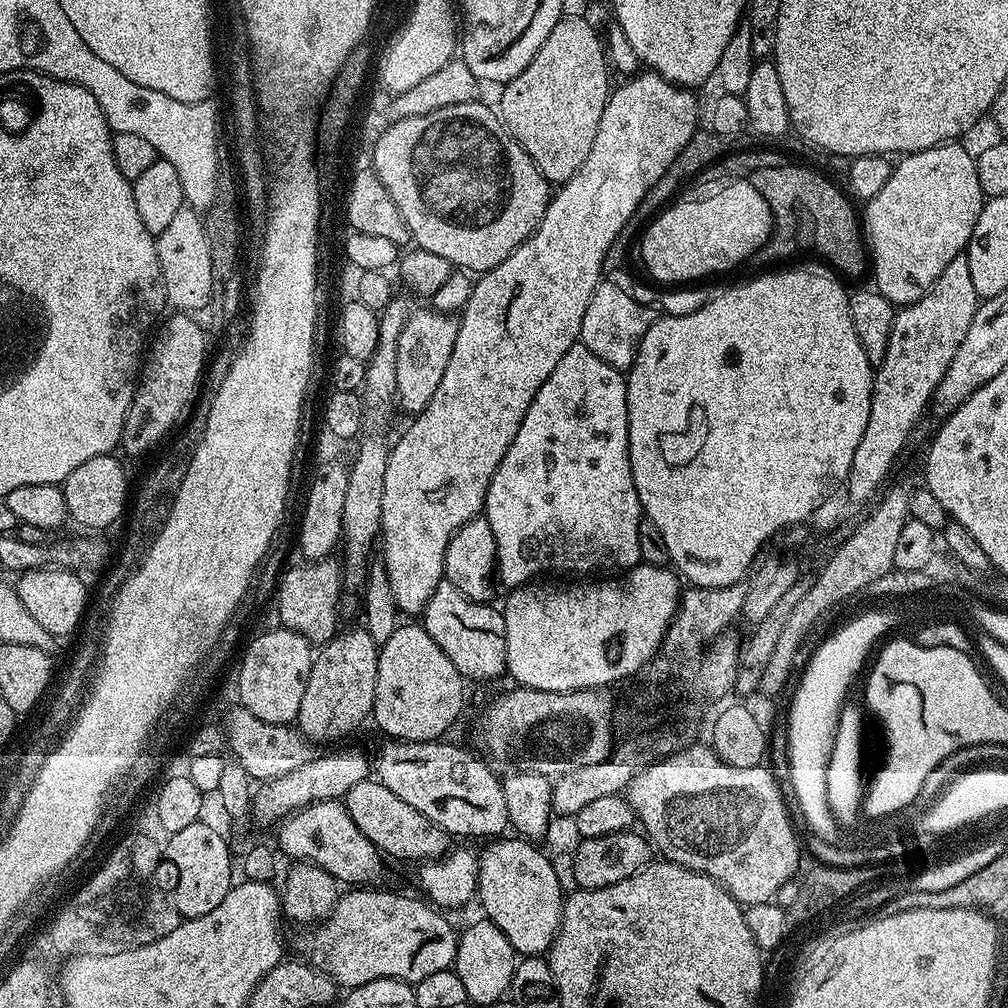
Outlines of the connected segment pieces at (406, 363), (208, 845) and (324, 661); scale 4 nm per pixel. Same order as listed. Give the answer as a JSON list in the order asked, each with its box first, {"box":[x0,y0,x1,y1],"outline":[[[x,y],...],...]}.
[{"box":[396,306,458,414],"outline":[[[425,306],[411,313],[402,326],[402,334],[398,334],[398,378],[396,393],[398,404],[409,414],[421,412],[434,398],[434,390],[438,390],[438,382],[442,382],[442,374],[446,374],[446,366],[450,366],[450,354],[454,354],[454,338],[458,334],[458,320],[455,315],[437,312],[431,306]]]},{"box":[166,823,234,918],"outline":[[[204,823],[185,826],[167,837],[166,860],[176,867],[174,903],[184,918],[210,914],[210,910],[214,910],[214,906],[218,906],[218,902],[226,898],[234,883],[232,856],[228,853],[228,844],[218,829]]]},{"box":[295,626,379,745],"outline":[[[363,626],[337,631],[331,640],[319,645],[312,658],[306,694],[302,694],[302,706],[295,718],[300,733],[313,745],[328,744],[371,717],[379,657],[379,647]]]}]

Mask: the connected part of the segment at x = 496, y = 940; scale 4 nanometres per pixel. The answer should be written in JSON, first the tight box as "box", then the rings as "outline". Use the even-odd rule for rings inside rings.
{"box":[454,918,518,1005],"outline":[[[480,918],[477,924],[459,933],[454,971],[458,978],[462,978],[468,999],[473,1005],[499,1005],[509,995],[517,963],[518,954],[514,946],[510,946],[510,938],[506,938],[506,934],[502,934],[502,930],[498,930],[498,926],[494,926],[491,920]]]}

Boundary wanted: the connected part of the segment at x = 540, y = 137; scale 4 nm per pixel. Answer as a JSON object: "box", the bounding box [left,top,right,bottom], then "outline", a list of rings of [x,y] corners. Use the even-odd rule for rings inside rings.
{"box":[498,15,610,186],"outline":[[[561,15],[550,30],[550,38],[530,58],[530,66],[503,85],[501,91],[498,115],[505,128],[526,150],[536,169],[556,186],[574,178],[578,166],[586,162],[610,95],[605,45],[590,21],[582,16]]]}

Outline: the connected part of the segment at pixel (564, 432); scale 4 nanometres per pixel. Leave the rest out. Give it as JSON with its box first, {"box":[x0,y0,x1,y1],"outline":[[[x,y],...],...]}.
{"box":[483,343,642,589],"outline":[[[576,343],[562,354],[562,362],[554,366],[554,374],[542,382],[538,394],[534,394],[534,402],[530,402],[530,410],[526,410],[526,418],[522,418],[522,426],[518,426],[518,434],[514,434],[514,442],[506,450],[502,462],[498,462],[498,470],[488,483],[483,519],[490,522],[490,530],[496,543],[496,576],[505,584],[505,589],[521,587],[535,581],[543,572],[592,572],[595,568],[620,568],[627,570],[641,563],[638,550],[638,526],[642,519],[642,509],[638,490],[634,486],[634,474],[630,470],[630,454],[628,453],[628,382],[621,369],[610,366],[598,358],[584,344]]]}

